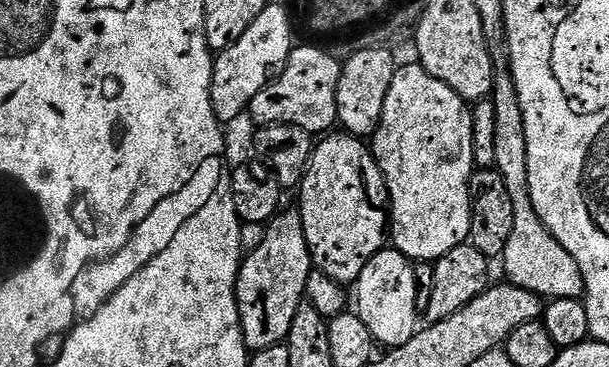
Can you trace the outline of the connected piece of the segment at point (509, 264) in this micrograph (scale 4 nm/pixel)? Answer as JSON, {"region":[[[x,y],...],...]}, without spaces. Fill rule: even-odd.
{"region":[[[499,67],[495,70],[495,88],[491,91],[489,103],[496,111],[496,152],[495,169],[509,191],[513,203],[513,235],[501,258],[506,280],[525,291],[535,293],[540,299],[569,299],[574,301],[584,296],[583,276],[569,251],[557,243],[537,215],[531,196],[527,190],[527,144],[525,143],[525,119],[517,95],[517,87],[511,78],[510,68]]]}

